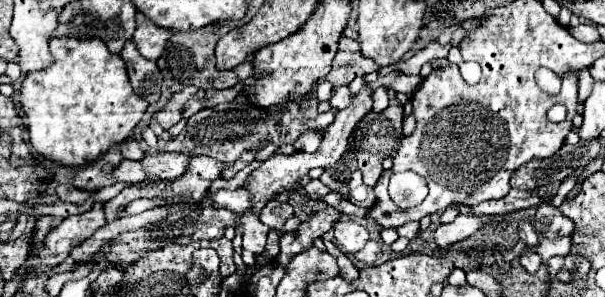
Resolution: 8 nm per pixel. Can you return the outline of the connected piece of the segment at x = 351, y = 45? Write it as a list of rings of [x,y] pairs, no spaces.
[[[341,37],[339,39],[339,51],[333,59],[333,69],[323,79],[329,81],[331,85],[339,87],[339,85],[349,85],[349,81],[353,81],[355,77],[363,77],[363,75],[373,73],[377,69],[379,69],[377,63],[369,61],[367,57],[361,57],[359,43],[355,39]]]

